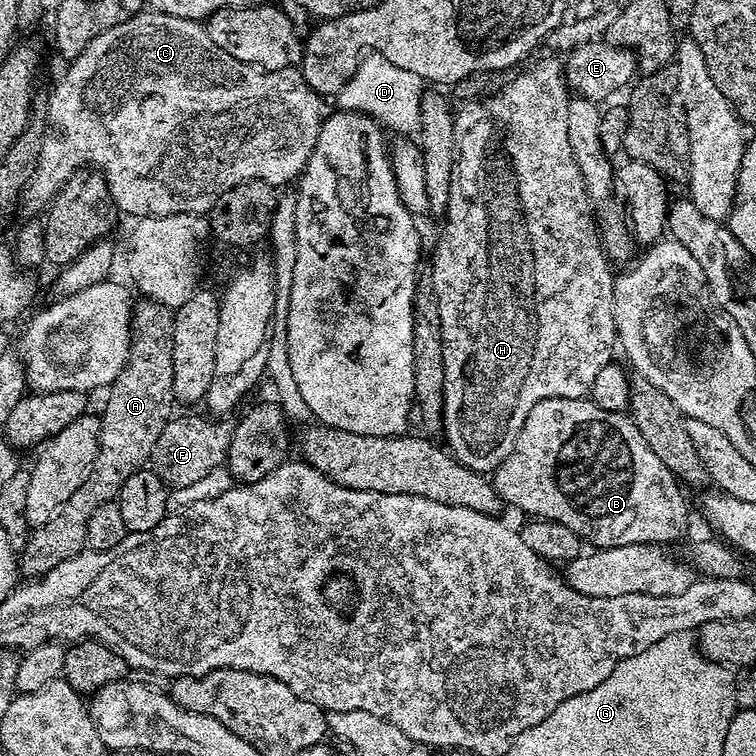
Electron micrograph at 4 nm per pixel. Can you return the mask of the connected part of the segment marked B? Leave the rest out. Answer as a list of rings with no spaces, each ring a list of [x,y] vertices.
[[[546,398],[538,402],[526,414],[522,430],[516,435],[516,441],[504,455],[499,466],[491,473],[492,485],[496,488],[496,493],[500,495],[501,501],[505,505],[513,504],[520,512],[528,512],[529,517],[542,520],[556,520],[562,526],[570,526],[574,534],[578,534],[581,541],[592,543],[593,549],[617,548],[618,546],[630,546],[631,544],[658,544],[668,546],[671,540],[676,540],[688,528],[688,504],[684,501],[684,496],[680,493],[681,485],[678,483],[672,471],[665,466],[662,458],[646,446],[642,434],[638,434],[636,423],[632,421],[631,415],[624,412],[611,412],[602,410],[591,398]]]

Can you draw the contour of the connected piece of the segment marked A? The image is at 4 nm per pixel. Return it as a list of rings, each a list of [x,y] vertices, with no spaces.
[[[144,302],[144,316],[146,318],[138,318],[138,309],[132,309],[132,341],[130,342],[130,350],[128,351],[128,361],[126,366],[118,374],[118,378],[113,380],[110,387],[107,389],[108,401],[104,404],[104,416],[99,417],[100,422],[100,445],[98,446],[98,454],[94,458],[91,468],[84,475],[82,486],[78,486],[78,490],[74,490],[74,494],[70,494],[70,498],[66,498],[66,502],[62,502],[62,506],[57,512],[49,518],[48,521],[40,528],[35,529],[31,534],[32,537],[28,540],[28,545],[25,546],[24,552],[19,553],[18,568],[21,573],[25,572],[25,577],[39,578],[45,576],[50,570],[54,570],[54,566],[58,566],[62,562],[66,562],[71,556],[77,556],[80,552],[85,551],[88,539],[86,538],[86,526],[90,522],[90,514],[94,514],[94,510],[98,510],[98,506],[102,506],[108,500],[116,500],[120,494],[122,482],[126,482],[126,478],[130,478],[130,474],[141,471],[151,461],[152,451],[154,450],[154,442],[158,442],[158,434],[162,434],[162,430],[169,422],[170,413],[168,413],[168,400],[172,396],[172,383],[174,382],[174,366],[172,365],[172,322],[174,319],[173,309],[167,308],[165,304],[157,304],[155,302]]]

